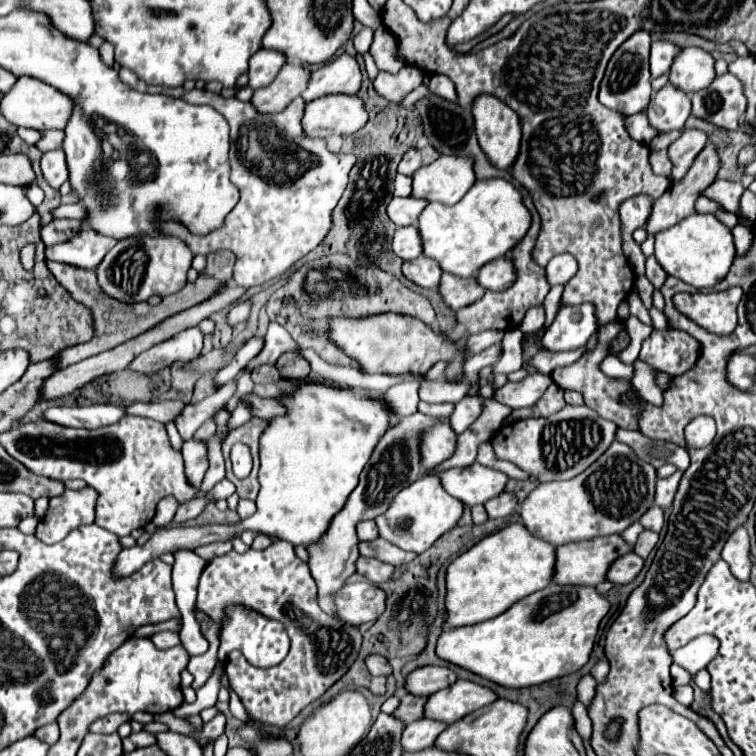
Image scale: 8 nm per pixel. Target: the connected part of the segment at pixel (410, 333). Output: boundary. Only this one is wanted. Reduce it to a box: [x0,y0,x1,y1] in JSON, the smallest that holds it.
[330,313,462,379]

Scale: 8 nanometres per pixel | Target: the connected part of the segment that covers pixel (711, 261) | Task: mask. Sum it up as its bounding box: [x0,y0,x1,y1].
[654,213,736,289]

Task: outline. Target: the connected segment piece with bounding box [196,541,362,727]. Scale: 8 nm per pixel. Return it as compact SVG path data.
M276 541L264 551L230 551L226 555L214 557L202 571L196 605L216 619L219 625L222 622L222 609L226 605L246 605L250 609L262 611L270 619L284 623L284 627L290 631L292 649L276 667L258 669L250 665L238 650L232 651L226 659L226 675L230 677L234 693L240 697L246 711L264 725L284 727L290 723L308 703L324 695L324 691L350 669L360 651L360 631L328 617L318 607L316 583L310 575L310 569L300 557L296 557L294 547L290 547L288 541Z

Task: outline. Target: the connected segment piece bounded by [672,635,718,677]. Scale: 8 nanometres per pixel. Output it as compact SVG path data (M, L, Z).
M702 635L692 639L690 645L680 647L672 657L674 663L682 665L694 677L700 669L704 669L714 659L716 651L718 651L718 639L710 635Z

